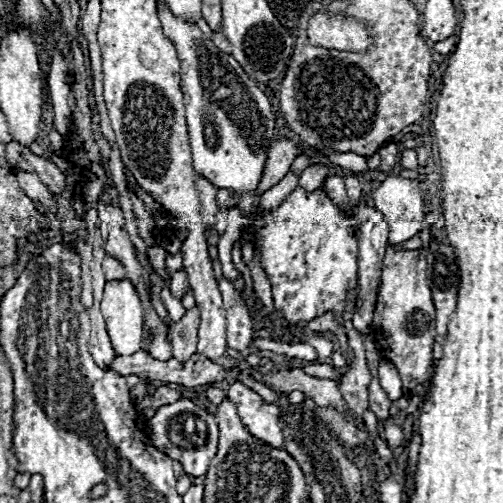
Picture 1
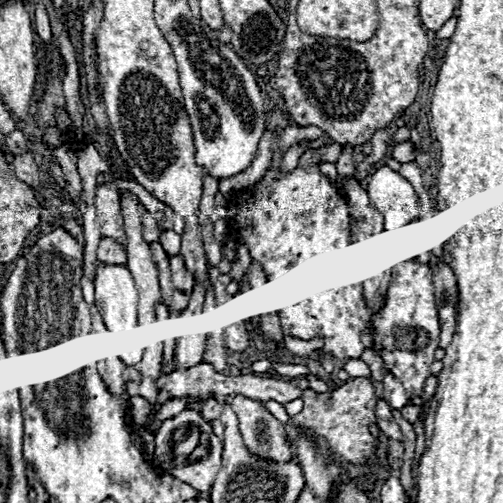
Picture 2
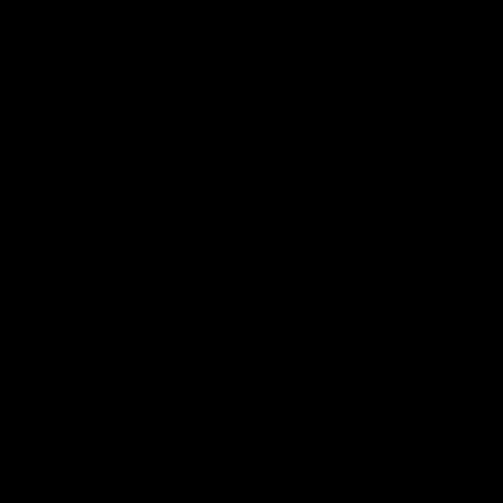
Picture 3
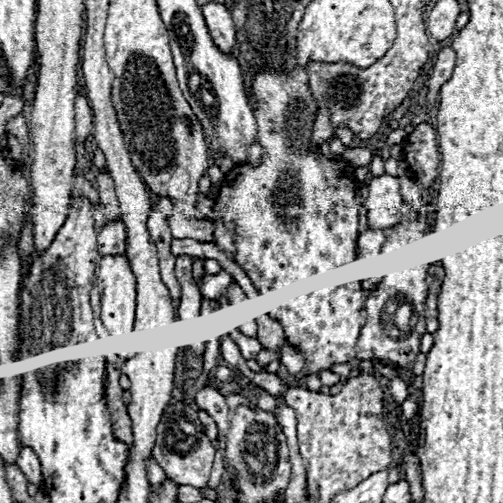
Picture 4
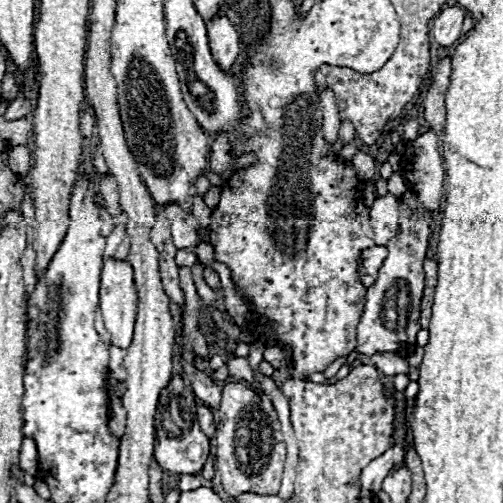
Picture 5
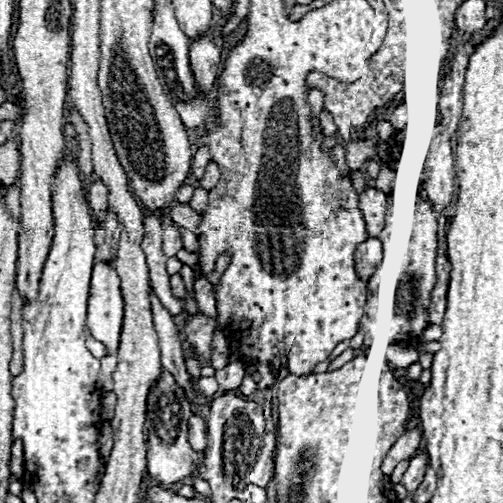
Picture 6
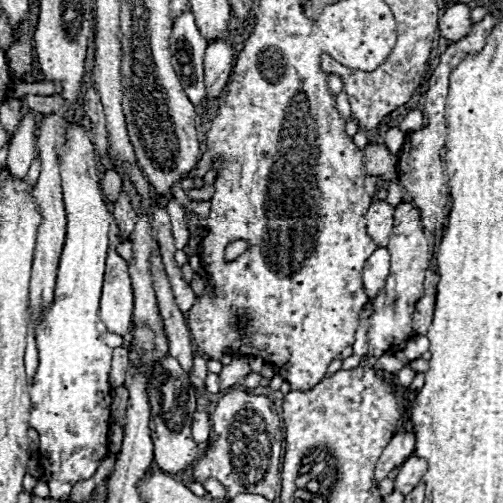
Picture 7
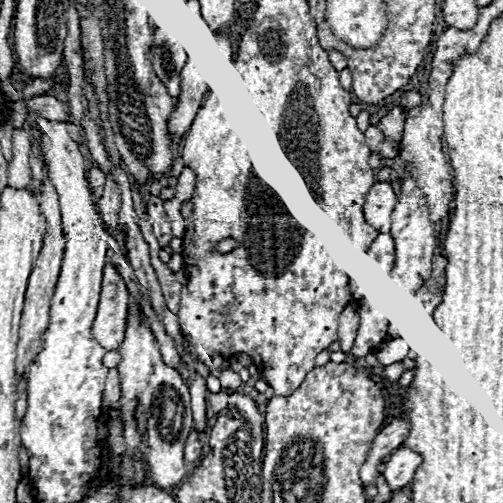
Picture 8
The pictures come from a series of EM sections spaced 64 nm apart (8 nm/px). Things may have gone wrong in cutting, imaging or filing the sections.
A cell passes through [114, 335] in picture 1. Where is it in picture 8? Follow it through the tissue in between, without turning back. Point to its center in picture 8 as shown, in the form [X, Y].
[111, 320]

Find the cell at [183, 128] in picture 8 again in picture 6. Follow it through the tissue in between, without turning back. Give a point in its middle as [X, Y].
[205, 55]

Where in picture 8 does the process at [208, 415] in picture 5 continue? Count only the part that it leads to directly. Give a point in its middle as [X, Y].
[193, 447]

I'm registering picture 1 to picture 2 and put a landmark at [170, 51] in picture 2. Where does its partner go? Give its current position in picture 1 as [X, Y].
[172, 56]

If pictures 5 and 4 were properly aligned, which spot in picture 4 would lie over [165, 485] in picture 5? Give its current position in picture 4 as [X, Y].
[168, 497]

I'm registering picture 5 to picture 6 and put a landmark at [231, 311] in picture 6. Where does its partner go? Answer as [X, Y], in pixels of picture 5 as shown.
[237, 302]

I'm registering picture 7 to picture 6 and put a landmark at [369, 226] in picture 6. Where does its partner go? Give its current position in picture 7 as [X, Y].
[377, 235]

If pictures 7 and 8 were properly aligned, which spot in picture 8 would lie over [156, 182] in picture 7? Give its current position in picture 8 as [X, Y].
[137, 183]

